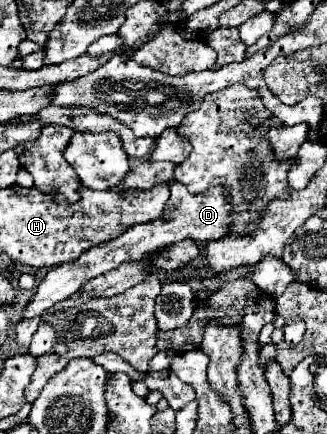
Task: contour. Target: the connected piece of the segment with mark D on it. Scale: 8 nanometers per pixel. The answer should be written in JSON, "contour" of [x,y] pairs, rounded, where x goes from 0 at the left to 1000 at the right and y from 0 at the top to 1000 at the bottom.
{"contour":[[[520,415],[520,461],[514,461],[514,488],[489,502],[489,507],[465,507],[453,516],[416,516],[410,525],[385,530],[373,544],[361,544],[355,553],[281,567],[269,581],[257,581],[239,599],[226,604],[202,604],[183,608],[171,618],[159,618],[141,641],[116,654],[110,677],[98,682],[98,691],[73,705],[67,728],[73,733],[98,733],[110,724],[135,724],[147,710],[159,710],[171,696],[214,687],[220,677],[232,677],[275,641],[306,636],[330,622],[361,618],[379,604],[404,604],[404,599],[428,599],[446,585],[477,581],[477,571],[587,548],[606,558],[630,558],[630,553],[673,553],[679,544],[697,539],[697,521],[709,516],[709,479],[703,465],[691,461],[691,433],[679,429],[654,429],[636,442],[618,447],[581,447],[563,424]]]}

